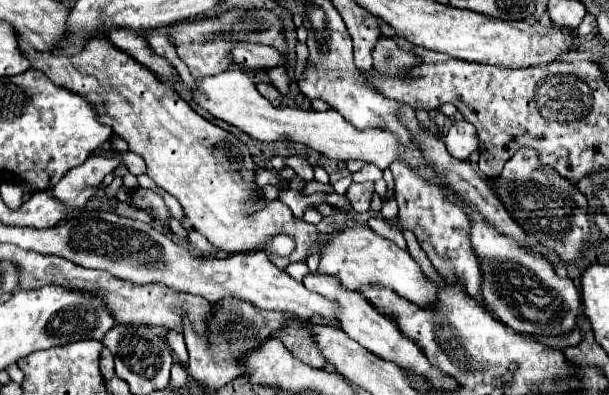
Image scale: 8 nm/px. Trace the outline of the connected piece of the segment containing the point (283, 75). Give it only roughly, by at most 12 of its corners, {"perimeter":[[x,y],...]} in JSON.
{"perimeter":[[269,70],[269,82],[281,92],[287,94],[291,78],[287,70]]}

